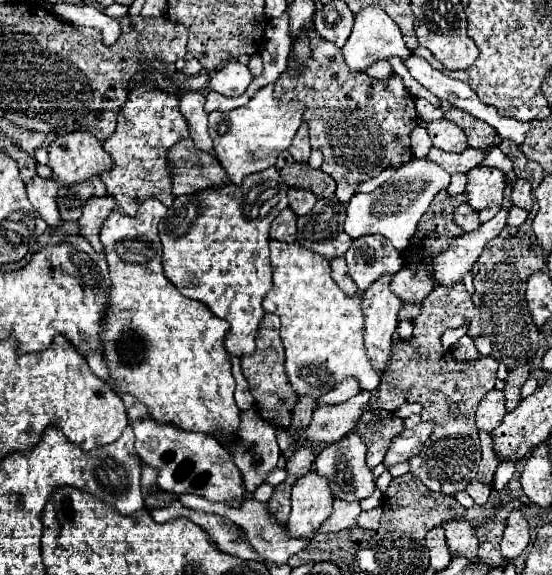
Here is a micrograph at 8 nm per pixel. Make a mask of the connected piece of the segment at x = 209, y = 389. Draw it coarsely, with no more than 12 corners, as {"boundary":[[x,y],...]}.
{"boundary":[[157,200],[101,230],[105,362],[155,420],[239,424],[229,324],[161,266]]}

